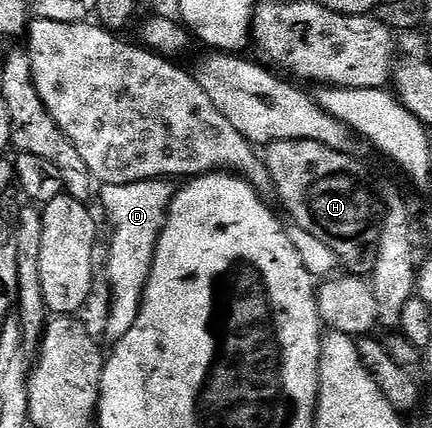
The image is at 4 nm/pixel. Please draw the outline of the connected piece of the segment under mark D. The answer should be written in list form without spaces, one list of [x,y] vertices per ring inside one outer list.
[[[167,180],[103,186],[103,206],[111,213],[111,247],[107,250],[107,282],[111,285],[111,307],[107,310],[108,343],[114,344],[137,324],[143,293],[155,255],[155,245],[167,219],[167,207],[176,187]]]

